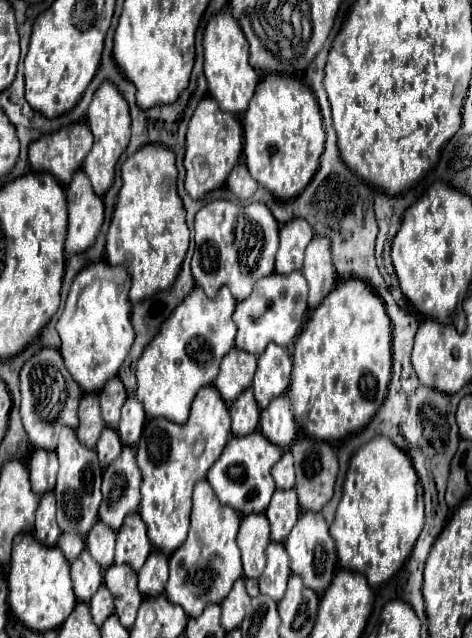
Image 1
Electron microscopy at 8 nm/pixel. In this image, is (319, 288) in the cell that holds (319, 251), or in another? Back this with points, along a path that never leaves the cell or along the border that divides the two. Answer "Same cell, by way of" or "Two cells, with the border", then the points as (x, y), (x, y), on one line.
Same cell, by way of (320, 270)

